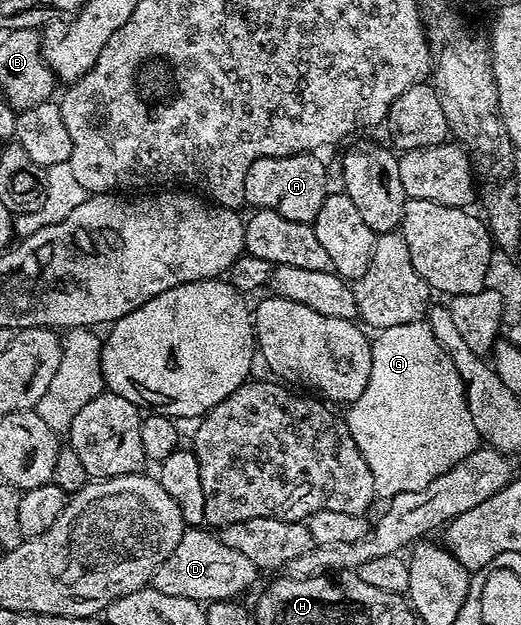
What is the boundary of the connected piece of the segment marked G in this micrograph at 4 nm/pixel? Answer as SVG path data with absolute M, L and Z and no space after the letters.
M426 321L392 325L392 329L377 332L370 348L372 373L368 385L358 400L345 408L344 418L352 433L352 441L356 441L360 453L364 453L368 469L372 469L375 492L389 501L405 491L424 489L428 481L436 481L440 473L448 473L448 469L478 450L480 438L469 412L466 386Z

